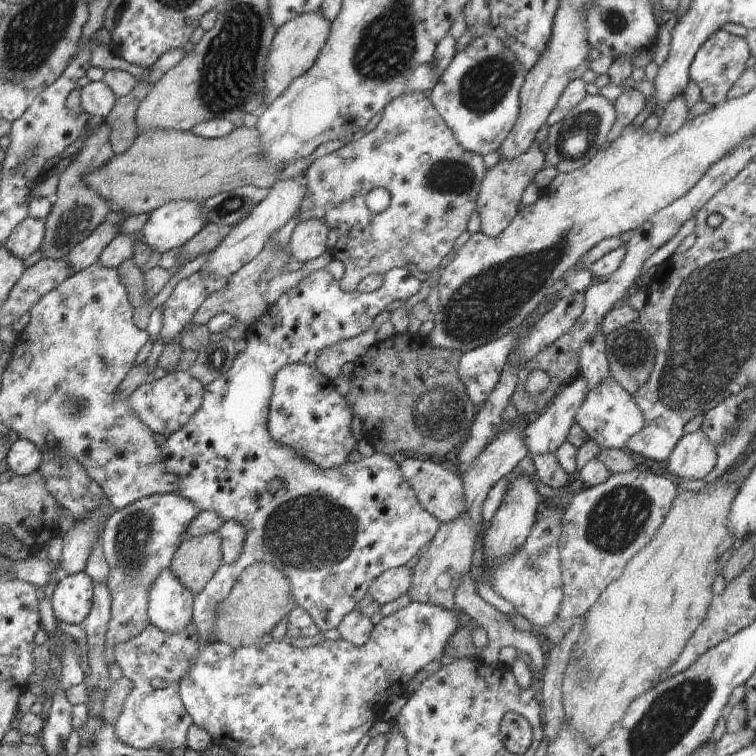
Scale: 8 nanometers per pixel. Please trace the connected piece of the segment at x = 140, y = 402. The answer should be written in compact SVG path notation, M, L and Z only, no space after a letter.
M176 370L135 388L127 398L127 405L138 420L162 440L182 428L200 408L204 389L205 386L189 372Z

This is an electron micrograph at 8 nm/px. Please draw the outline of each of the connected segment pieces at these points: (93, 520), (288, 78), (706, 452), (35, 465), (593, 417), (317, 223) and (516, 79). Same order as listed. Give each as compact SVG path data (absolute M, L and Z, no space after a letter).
M106 502L100 509L93 511L86 521L76 523L74 529L63 536L62 559L59 561L61 575L73 575L85 570L91 548L100 537L97 530L100 525L104 525L110 509L111 504Z
M304 13L282 25L273 36L265 62L264 94L266 108L290 86L290 83L302 73L312 68L318 53L326 44L331 24L318 13Z
M702 428L682 435L665 463L665 472L673 478L702 480L717 463L716 447Z
M19 438L11 444L4 461L12 472L26 476L40 469L43 455L43 452L33 442Z
M608 377L585 396L584 402L576 411L575 423L601 448L626 449L626 441L644 428L646 419L633 396Z
M318 219L298 223L288 244L288 252L292 259L305 263L328 250L325 242L329 230L327 224Z
M493 32L472 40L468 47L453 56L449 67L434 85L429 99L462 148L480 156L499 150L519 115L519 92L525 81L521 67L517 56Z

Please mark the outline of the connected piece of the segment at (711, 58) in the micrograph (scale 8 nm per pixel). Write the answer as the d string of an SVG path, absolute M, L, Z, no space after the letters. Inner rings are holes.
M724 29L716 31L708 41L706 41L695 54L694 60L689 66L689 77L700 92L705 101L717 102L726 97L733 82L746 69L746 60L750 58L748 43L744 37L733 35Z

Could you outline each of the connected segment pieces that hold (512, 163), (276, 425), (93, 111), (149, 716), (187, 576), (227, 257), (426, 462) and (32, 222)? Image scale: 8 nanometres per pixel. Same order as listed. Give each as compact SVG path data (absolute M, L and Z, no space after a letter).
M534 142L521 155L513 159L500 159L494 166L486 171L477 198L477 212L481 220L481 231L488 236L495 237L504 230L511 220L518 214L518 206L526 187L532 182L538 171L545 168L545 154Z
M288 363L274 375L269 402L268 430L283 447L291 448L299 457L308 459L322 470L340 467L348 461L358 441L352 436L353 410L344 395L316 367L304 363Z
M90 81L81 88L81 105L84 113L90 116L103 116L107 119L114 108L117 97L104 84L104 81Z
M193 621L177 633L167 633L154 625L147 625L144 630L132 640L115 646L115 662L122 669L123 676L134 682L123 703L123 710L113 726L116 736L125 744L137 749L158 749L170 752L181 746L186 746L187 728L193 723L181 696L179 695L179 680L187 675L195 662L195 654L199 649L197 630Z
M216 532L184 540L168 568L195 595L202 592L222 565L222 559L221 538Z
M303 173L296 177L276 181L269 189L269 195L253 210L253 213L242 222L239 222L231 233L216 248L210 261L200 269L201 275L216 273L218 276L234 275L244 264L250 262L265 247L270 238L290 218L297 216L307 191L307 180Z
M418 456L405 458L400 464L403 479L413 488L418 502L438 519L439 523L447 523L461 517L464 512L465 490L458 474L450 473L446 465Z
M28 216L5 240L4 248L16 258L26 260L42 246L45 237L45 221L36 220Z

